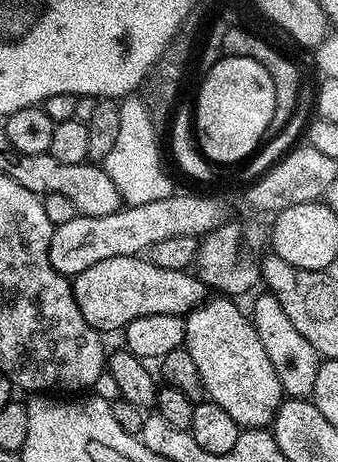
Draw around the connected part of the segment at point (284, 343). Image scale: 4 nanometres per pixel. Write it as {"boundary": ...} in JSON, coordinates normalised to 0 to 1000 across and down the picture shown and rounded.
{"boundary":[[[778,632],[746,654],[740,686],[763,719],[763,736],[775,736],[775,753],[787,753],[787,771],[799,771],[799,788],[811,788],[811,805],[822,805],[822,823],[834,831],[852,861],[911,861],[929,840],[929,823],[941,823],[941,797],[953,781],[917,736],[870,710],[858,684],[846,684],[834,658],[802,632]]]}

